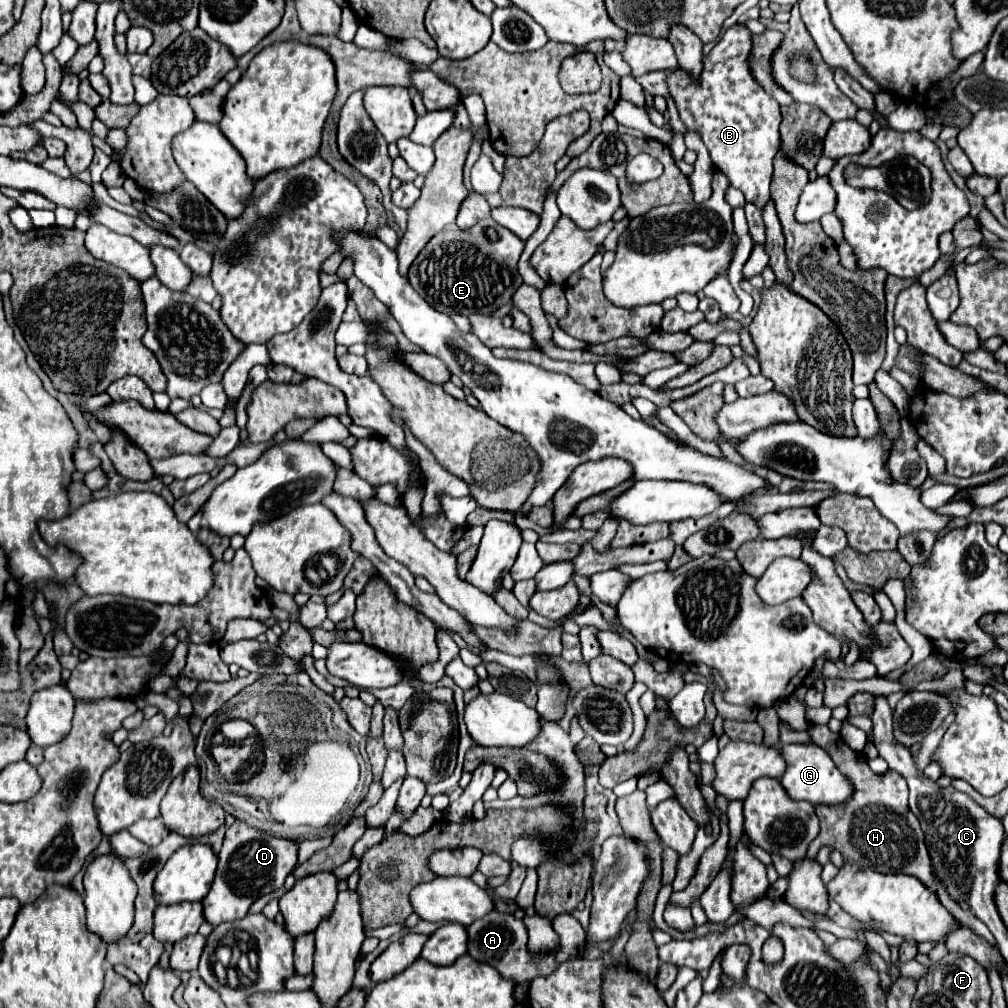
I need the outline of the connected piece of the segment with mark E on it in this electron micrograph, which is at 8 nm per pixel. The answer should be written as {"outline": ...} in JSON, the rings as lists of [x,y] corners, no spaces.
{"outline":[[[491,217],[479,221],[477,225],[473,225],[467,231],[449,227],[449,229],[443,229],[441,233],[437,233],[435,237],[431,237],[429,243],[421,249],[421,253],[409,267],[409,283],[433,309],[437,309],[445,315],[455,315],[455,313],[491,315],[491,313],[495,313],[495,309],[509,303],[513,293],[523,283],[521,275],[517,273],[517,263],[519,263],[523,247],[525,247],[525,243],[521,239],[517,239],[517,235],[513,235],[509,229],[495,223]]]}

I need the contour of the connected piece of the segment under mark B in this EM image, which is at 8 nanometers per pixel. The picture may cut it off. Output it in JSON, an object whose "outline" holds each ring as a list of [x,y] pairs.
{"outline":[[[733,25],[723,39],[703,57],[703,73],[695,81],[685,71],[669,75],[669,93],[679,107],[679,115],[689,131],[699,131],[713,165],[723,171],[731,187],[743,191],[745,199],[763,211],[771,199],[769,183],[773,175],[773,159],[779,151],[779,103],[771,99],[753,79],[747,57],[751,53],[751,33]]]}

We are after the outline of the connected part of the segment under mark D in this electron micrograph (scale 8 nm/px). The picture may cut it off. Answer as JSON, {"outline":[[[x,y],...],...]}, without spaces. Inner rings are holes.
{"outline":[[[235,821],[231,827],[227,827],[225,841],[219,851],[217,875],[215,875],[209,895],[203,899],[205,921],[217,927],[225,921],[241,919],[247,915],[255,899],[275,889],[281,889],[287,875],[297,865],[297,847],[299,843],[293,839],[275,837],[271,833],[253,829],[243,821]]]}

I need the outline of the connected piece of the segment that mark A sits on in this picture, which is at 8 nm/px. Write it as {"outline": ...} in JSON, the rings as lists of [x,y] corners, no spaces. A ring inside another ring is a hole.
{"outline":[[[495,909],[485,915],[485,919],[477,919],[477,923],[471,923],[467,927],[467,935],[467,953],[477,961],[495,967],[503,979],[513,979],[513,983],[531,981],[535,977],[547,977],[557,969],[553,955],[547,955],[541,963],[533,963],[527,949],[527,929],[523,921],[513,913],[501,913]]]}

